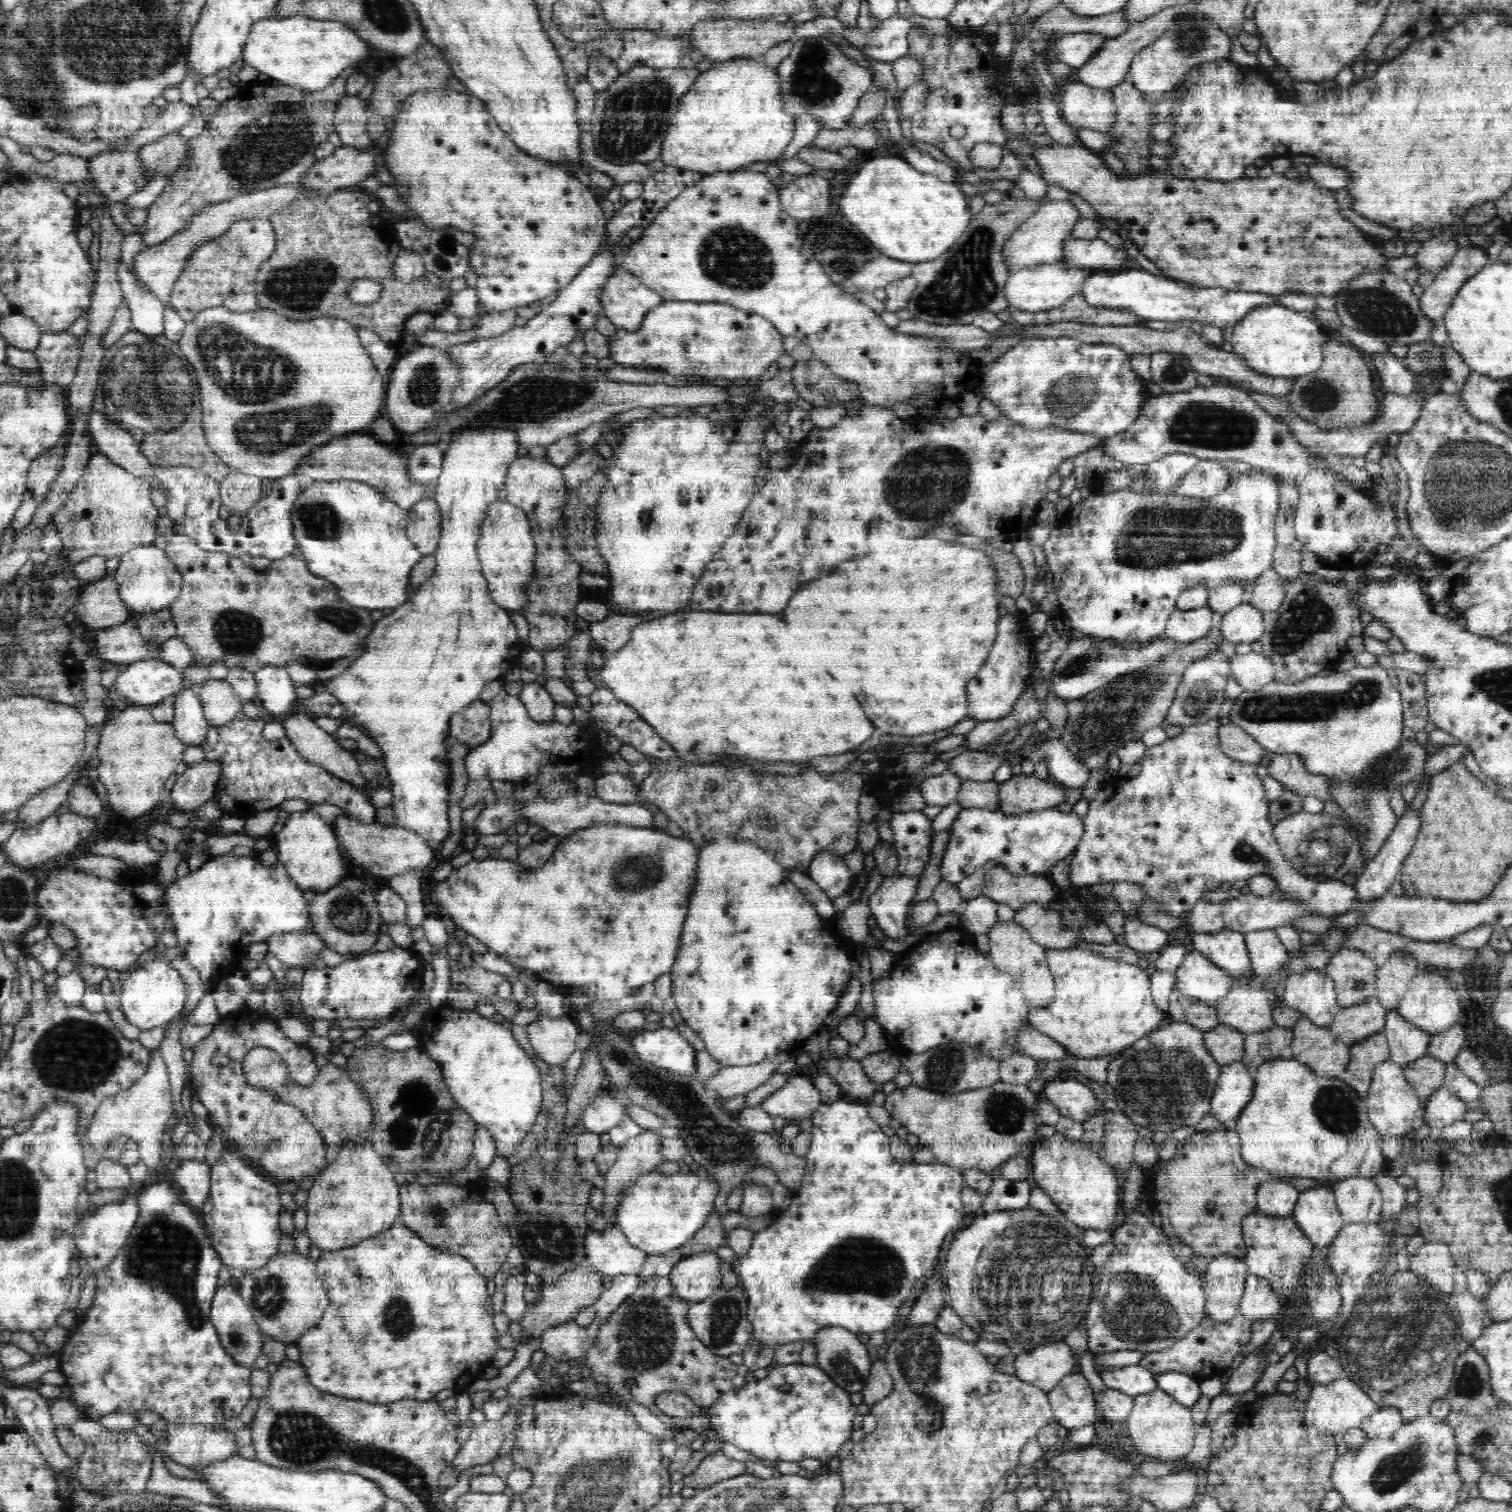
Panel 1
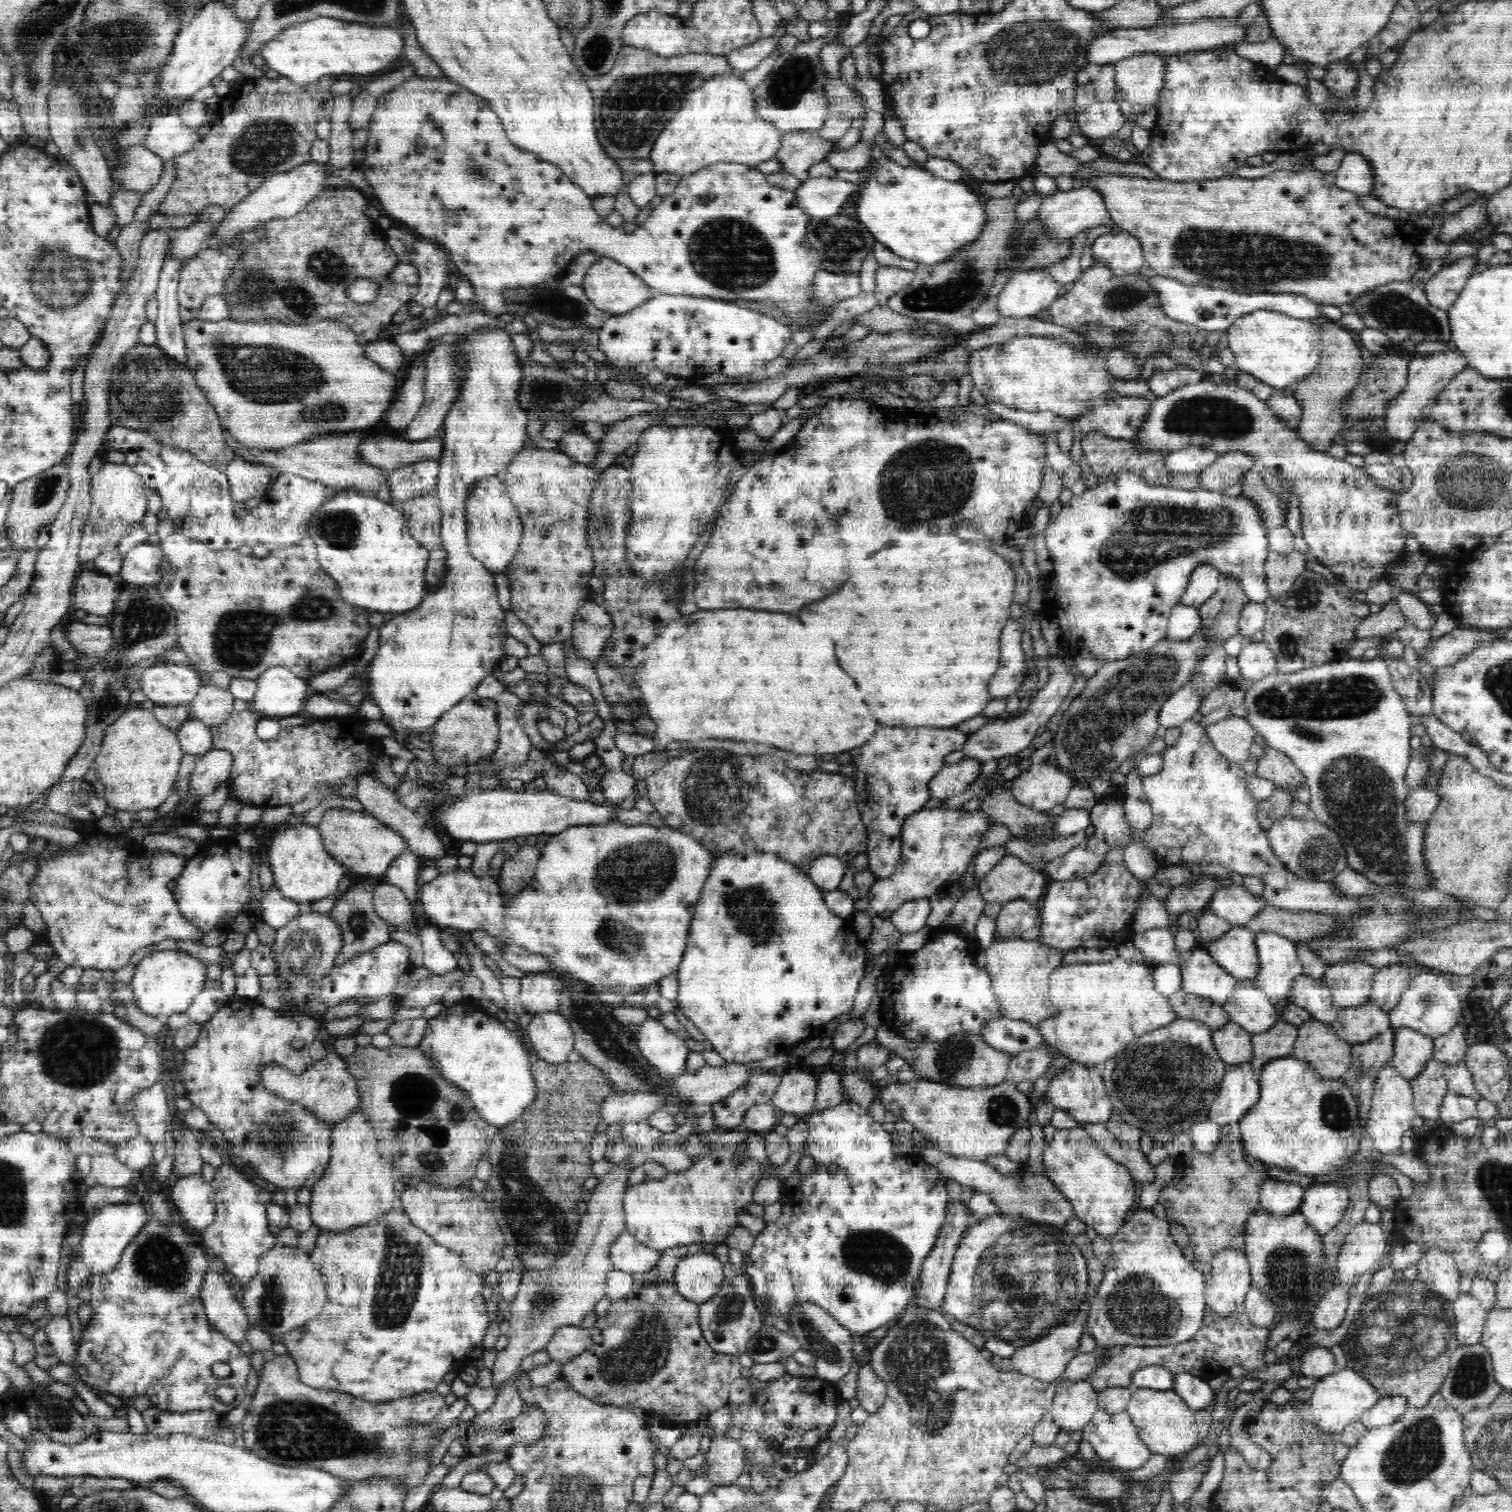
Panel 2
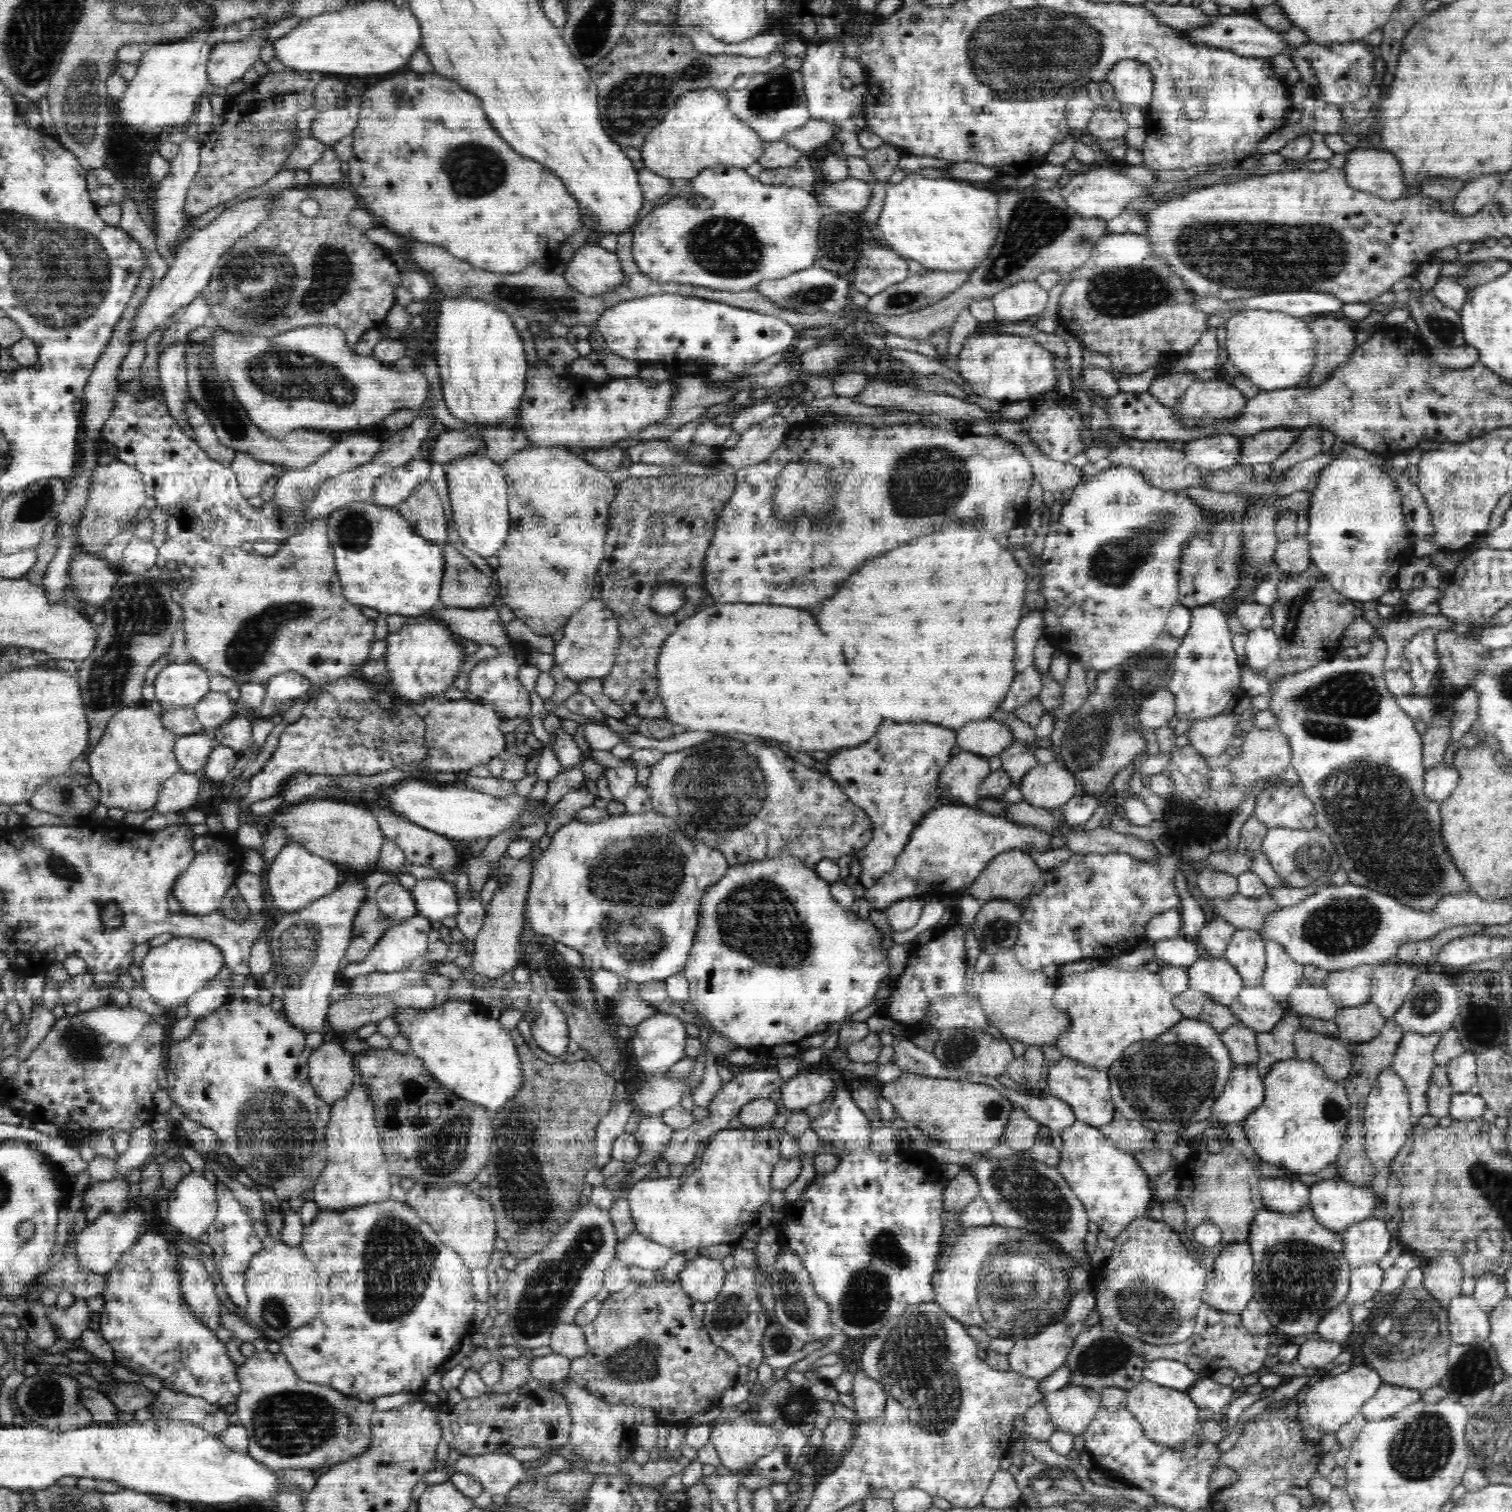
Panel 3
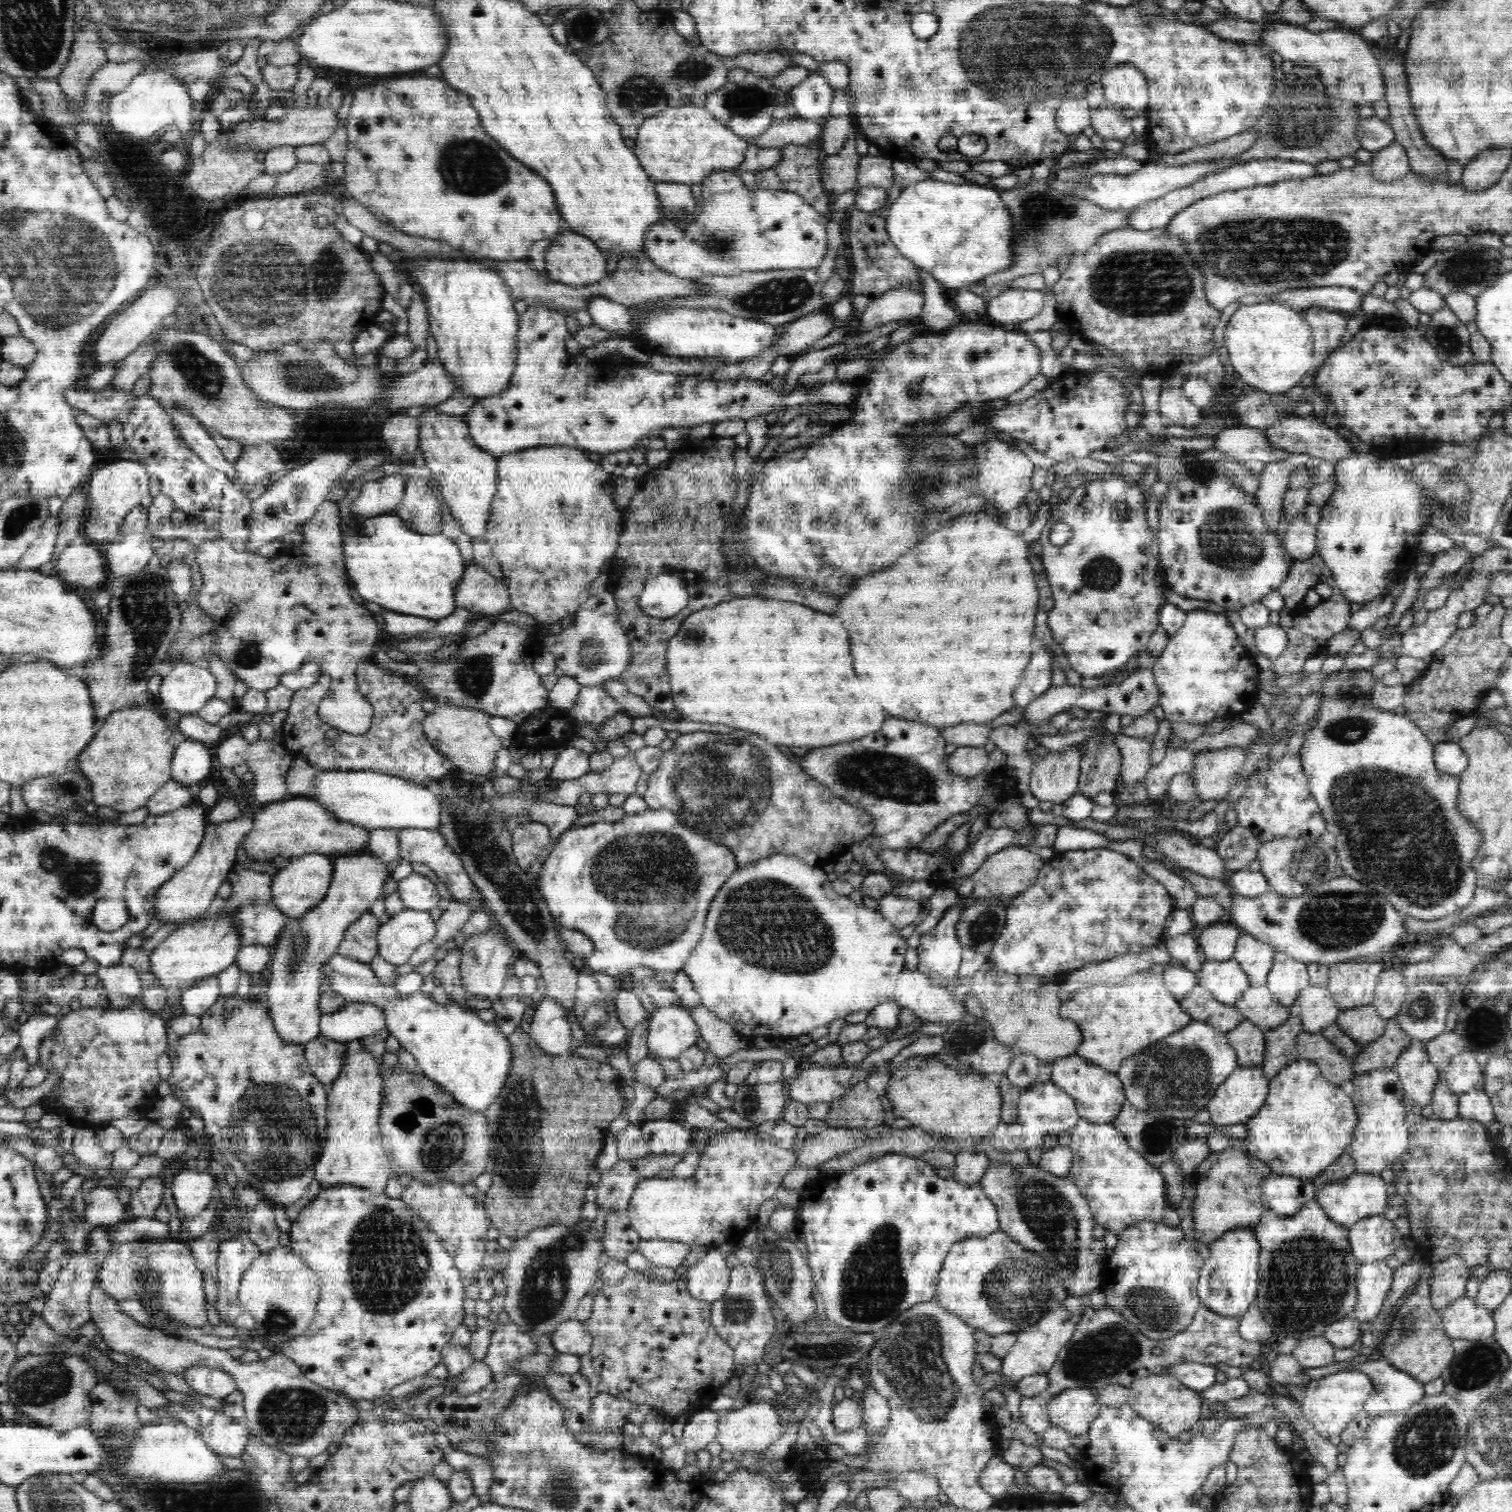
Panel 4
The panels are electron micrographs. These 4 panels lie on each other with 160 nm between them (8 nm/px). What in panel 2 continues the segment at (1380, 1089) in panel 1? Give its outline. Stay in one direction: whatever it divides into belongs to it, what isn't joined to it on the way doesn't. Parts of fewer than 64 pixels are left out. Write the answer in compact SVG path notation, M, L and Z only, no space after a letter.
M1392 1064L1381 1067L1376 1073L1377 1078L1371 1099L1369 1119L1365 1122L1365 1132L1369 1145L1376 1147L1376 1150L1382 1154L1390 1154L1400 1149L1402 1137L1412 1126L1417 1114L1414 1109L1410 1081L1402 1077Z

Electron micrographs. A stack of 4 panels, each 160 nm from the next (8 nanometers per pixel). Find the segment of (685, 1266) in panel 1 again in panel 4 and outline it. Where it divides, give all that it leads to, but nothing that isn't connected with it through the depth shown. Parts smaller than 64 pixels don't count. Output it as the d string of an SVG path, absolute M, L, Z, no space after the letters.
M732 1243L709 1248L705 1256L687 1269L685 1283L694 1298L713 1304L725 1295L731 1271L726 1258L736 1248Z

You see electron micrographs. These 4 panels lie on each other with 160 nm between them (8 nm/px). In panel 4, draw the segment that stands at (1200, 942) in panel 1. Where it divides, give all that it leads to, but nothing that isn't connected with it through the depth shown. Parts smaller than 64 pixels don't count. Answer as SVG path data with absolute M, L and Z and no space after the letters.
M1241 931L1233 958L1242 966L1244 973L1250 976L1250 984L1267 984L1276 951L1273 946Z

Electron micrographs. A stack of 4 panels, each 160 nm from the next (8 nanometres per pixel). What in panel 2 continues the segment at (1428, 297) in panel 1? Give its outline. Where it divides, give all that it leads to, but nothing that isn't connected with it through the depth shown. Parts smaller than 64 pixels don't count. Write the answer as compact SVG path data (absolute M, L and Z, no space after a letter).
M1465 257L1446 264L1425 284L1424 291L1428 302L1447 311L1454 304L1468 278L1471 278L1477 263L1477 257Z

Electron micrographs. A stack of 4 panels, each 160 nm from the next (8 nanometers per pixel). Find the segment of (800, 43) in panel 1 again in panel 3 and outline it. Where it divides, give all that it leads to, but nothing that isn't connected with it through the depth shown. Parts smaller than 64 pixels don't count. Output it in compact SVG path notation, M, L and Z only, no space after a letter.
M782 65L766 73L752 75L749 85L742 90L727 89L727 106L730 111L747 127L754 130L762 138L762 141L778 141L783 135L805 126L811 119L808 105L806 105L806 93L802 85L801 70L790 71Z

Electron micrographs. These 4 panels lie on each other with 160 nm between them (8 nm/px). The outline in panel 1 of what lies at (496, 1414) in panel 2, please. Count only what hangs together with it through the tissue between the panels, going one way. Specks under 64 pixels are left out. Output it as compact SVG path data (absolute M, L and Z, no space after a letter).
M513 1402L508 1408L508 1414L500 1420L486 1419L482 1424L474 1426L470 1438L461 1446L453 1461L459 1473L472 1466L493 1464L497 1460L504 1441L515 1431L519 1408Z

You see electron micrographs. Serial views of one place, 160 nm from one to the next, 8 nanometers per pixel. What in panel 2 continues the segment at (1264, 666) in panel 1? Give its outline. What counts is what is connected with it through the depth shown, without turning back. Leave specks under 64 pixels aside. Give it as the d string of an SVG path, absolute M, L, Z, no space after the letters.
M1247 640L1237 656L1237 663L1243 678L1256 683L1276 672L1277 666L1275 654L1264 641Z

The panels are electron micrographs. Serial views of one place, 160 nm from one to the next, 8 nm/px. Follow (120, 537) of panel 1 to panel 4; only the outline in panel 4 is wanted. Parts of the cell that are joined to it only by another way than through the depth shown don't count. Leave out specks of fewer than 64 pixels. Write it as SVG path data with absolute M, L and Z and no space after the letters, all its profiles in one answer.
M118 459L96 469L85 482L88 488L88 519L85 535L98 547L104 546L118 536L119 528L126 516L140 506L144 495L149 494L150 474L140 461Z

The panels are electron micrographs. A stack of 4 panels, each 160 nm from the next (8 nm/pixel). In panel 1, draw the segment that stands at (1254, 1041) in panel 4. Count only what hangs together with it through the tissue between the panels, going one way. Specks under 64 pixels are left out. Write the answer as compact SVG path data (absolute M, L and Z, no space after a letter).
M1229 1025L1204 1031L1205 1047L1221 1066L1240 1061L1245 1054L1245 1034Z

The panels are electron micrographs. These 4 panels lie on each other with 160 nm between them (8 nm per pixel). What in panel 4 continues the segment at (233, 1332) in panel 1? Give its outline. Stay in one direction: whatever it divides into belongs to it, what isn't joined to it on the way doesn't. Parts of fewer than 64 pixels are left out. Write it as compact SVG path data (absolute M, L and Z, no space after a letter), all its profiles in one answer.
M143 1240L120 1244L114 1251L106 1254L97 1280L105 1295L110 1298L117 1301L140 1300L144 1298L144 1290L146 1284L149 1284L150 1275L158 1281L156 1303L162 1311L166 1311L170 1319L195 1327L203 1327L209 1323L202 1271L196 1266L188 1244L181 1241Z

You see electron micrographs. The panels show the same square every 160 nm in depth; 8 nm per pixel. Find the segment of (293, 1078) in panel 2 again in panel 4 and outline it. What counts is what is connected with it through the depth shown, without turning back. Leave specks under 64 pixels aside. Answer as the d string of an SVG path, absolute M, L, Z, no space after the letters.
M320 1036L305 1045L305 1056L312 1074L328 1084L338 1078L338 1072L342 1068L343 1057L346 1055L346 1044Z

